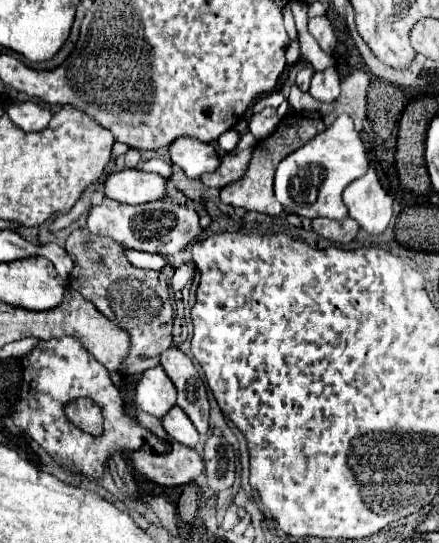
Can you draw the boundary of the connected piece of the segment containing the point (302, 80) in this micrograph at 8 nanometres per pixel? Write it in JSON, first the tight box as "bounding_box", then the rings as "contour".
{"bounding_box":[296,68,314,92],"contour":[[[302,68],[302,70],[298,72],[298,76],[296,76],[296,84],[298,84],[298,88],[300,88],[302,92],[308,90],[312,76],[314,76],[314,70],[312,70],[312,68]]]}

